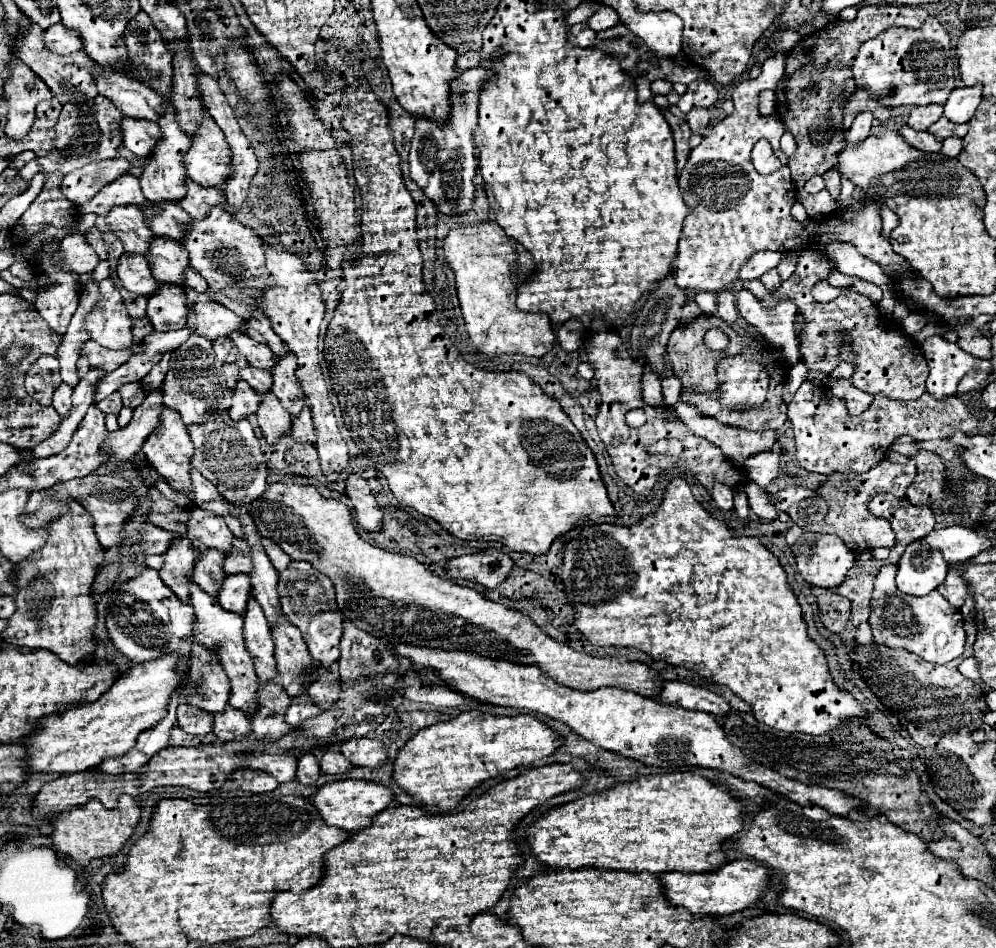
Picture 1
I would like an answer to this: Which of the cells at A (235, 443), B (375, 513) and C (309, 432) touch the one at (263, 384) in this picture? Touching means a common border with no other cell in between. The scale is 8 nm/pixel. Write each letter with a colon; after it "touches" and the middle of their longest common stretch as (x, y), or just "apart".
A: apart
B: apart
C: apart

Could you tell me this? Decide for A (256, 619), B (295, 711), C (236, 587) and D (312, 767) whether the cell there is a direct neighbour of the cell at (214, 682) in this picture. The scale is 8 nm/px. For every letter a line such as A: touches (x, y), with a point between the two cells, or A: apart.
A: apart
B: apart
C: apart
D: apart

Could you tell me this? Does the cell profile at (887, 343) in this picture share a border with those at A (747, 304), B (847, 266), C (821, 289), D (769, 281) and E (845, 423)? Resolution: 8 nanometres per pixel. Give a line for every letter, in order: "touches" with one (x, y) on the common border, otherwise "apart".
A: touches (772, 307)
B: touches (831, 261)
C: touches (820, 301)
D: touches (766, 287)
E: touches (899, 399)

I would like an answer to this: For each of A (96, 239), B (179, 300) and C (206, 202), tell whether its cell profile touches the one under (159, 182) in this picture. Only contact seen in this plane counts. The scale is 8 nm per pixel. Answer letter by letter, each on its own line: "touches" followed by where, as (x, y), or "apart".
A: apart
B: apart
C: touches (186, 191)

